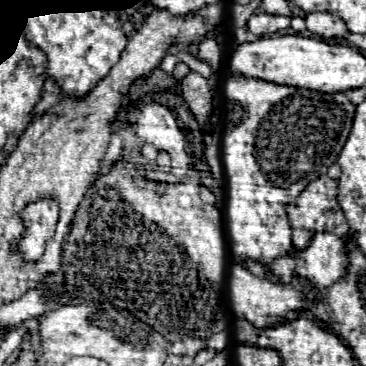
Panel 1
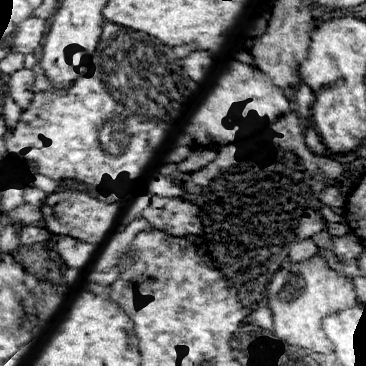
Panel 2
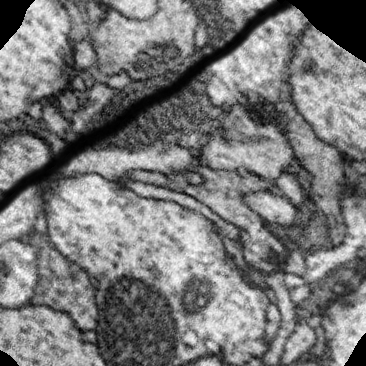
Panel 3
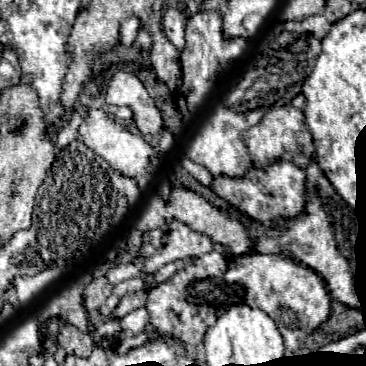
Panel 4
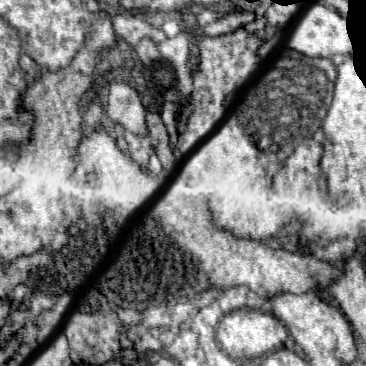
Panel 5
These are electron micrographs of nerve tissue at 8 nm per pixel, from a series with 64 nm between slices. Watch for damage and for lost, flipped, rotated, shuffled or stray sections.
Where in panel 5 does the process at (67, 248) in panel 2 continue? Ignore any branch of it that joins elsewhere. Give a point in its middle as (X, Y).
(125, 107)

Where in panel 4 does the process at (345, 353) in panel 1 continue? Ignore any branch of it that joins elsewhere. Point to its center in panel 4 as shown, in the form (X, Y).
(293, 296)

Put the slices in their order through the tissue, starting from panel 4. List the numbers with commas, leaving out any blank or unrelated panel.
4, 1, 5, 3, 2

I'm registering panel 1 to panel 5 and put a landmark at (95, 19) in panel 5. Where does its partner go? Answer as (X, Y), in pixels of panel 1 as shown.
(130, 37)

